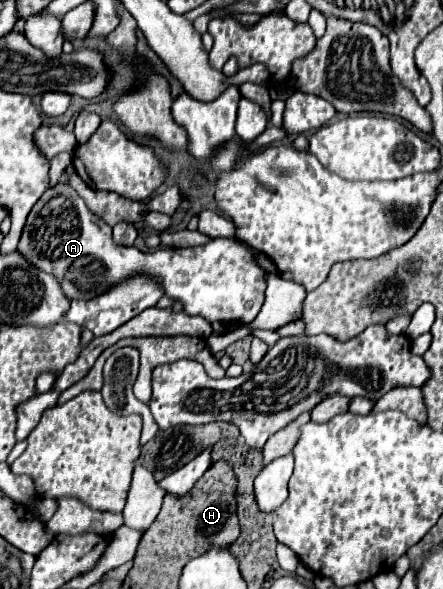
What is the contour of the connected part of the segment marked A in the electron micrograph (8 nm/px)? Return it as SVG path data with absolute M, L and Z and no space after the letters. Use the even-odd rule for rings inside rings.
M62 182L48 188L30 210L18 252L40 270L54 274L70 300L94 298L130 274L148 274L162 278L166 296L180 300L186 314L204 316L208 322L252 322L266 290L266 270L258 268L252 250L234 238L216 238L194 248L160 248L154 254L118 246L112 240L112 228L88 210L70 184Z

